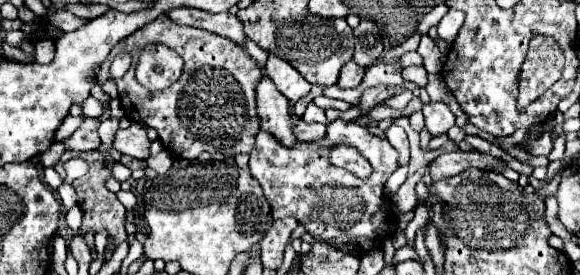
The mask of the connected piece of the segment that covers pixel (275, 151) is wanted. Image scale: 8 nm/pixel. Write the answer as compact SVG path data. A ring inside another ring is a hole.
M331 121L327 133L319 142L297 141L293 147L285 147L273 135L259 129L255 135L255 147L249 157L249 171L261 183L263 193L271 205L273 219L295 217L309 235L333 245L371 251L381 247L385 239L393 237L397 217L385 209L385 183L389 175L399 167L399 153L385 137L371 135L367 127L353 121ZM335 143L351 143L373 166L373 173L364 179L349 171L337 169L327 159L327 149Z

